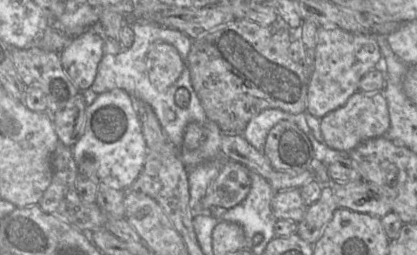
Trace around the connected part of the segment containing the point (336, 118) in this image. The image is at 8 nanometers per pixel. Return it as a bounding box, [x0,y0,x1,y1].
[320,91,389,152]

